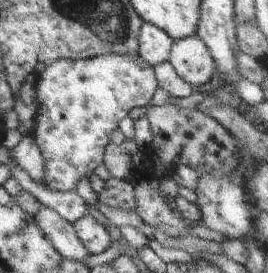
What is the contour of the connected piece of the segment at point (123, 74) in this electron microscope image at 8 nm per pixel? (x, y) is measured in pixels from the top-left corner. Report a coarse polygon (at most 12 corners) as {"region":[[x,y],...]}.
{"region":[[141,57],[38,74],[44,186],[74,191],[159,87]]}

